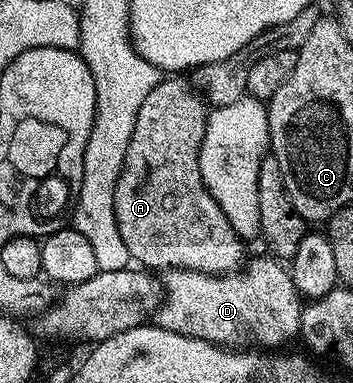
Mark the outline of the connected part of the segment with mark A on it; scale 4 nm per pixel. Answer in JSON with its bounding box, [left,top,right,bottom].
[116,74,244,276]

